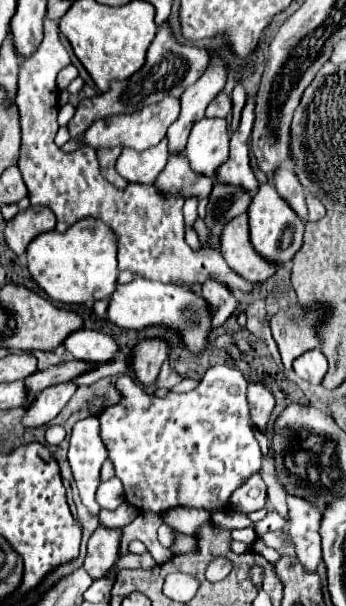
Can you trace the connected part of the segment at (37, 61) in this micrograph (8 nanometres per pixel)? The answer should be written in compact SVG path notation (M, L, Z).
M45 19L45 37L33 57L23 61L19 71L17 107L21 117L21 153L19 171L29 189L31 205L45 205L57 217L57 231L63 233L81 217L95 217L105 221L117 237L117 261L119 271L133 271L139 277L161 283L205 283L207 279L221 281L233 291L251 293L253 283L239 277L229 269L217 249L193 251L185 243L183 227L183 201L181 197L165 197L155 191L153 185L127 185L125 191L115 189L101 177L96 151L82 146L73 153L63 153L55 143L57 125L57 73L69 65L69 53L59 41L57 21Z

